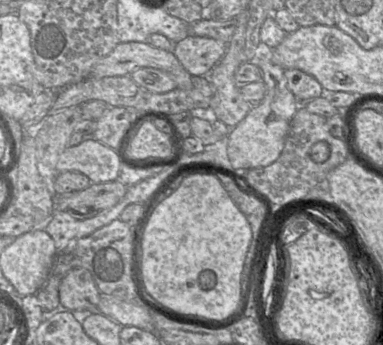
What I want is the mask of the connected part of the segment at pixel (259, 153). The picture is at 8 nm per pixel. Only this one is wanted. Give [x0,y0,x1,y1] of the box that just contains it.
[227,42,301,169]

